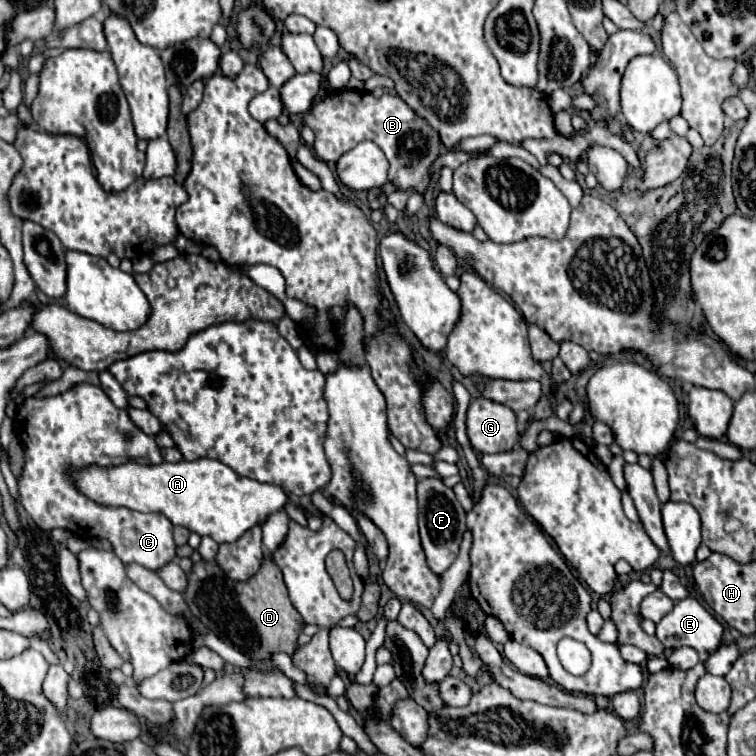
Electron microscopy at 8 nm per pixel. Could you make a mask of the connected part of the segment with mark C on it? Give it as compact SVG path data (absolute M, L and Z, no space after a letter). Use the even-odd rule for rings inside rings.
M78 383L66 393L60 393L56 397L48 399L30 399L30 405L20 405L16 415L16 433L24 445L26 465L22 471L22 477L18 481L20 487L20 505L26 509L26 513L34 519L34 523L42 531L52 531L56 527L68 529L74 535L80 537L102 537L112 543L112 551L122 559L124 565L138 563L150 571L158 571L170 561L176 559L176 543L173 539L173 525L161 513L141 513L130 509L114 509L114 507L102 507L88 497L84 497L70 477L66 475L68 467L84 467L84 465L104 465L112 467L134 460L140 464L162 463L160 449L152 435L146 435L142 429L138 429L132 419L128 417L128 411L116 409L114 403L106 397L106 393L88 383Z

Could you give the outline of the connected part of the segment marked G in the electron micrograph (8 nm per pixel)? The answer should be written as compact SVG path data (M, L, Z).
M478 397L470 403L466 429L476 453L510 451L520 437L516 413L486 397Z

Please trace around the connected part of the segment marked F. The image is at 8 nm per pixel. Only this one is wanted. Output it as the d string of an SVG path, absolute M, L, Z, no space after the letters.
M418 479L418 527L426 563L432 573L442 575L454 563L462 533L466 529L466 511L442 479Z

